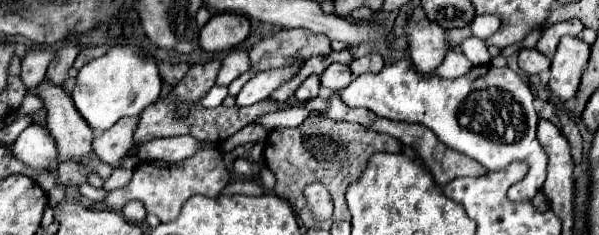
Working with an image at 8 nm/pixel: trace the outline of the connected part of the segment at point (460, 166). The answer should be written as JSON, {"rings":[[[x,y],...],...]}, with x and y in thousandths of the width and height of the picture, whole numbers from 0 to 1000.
{"rings":[[[556,391],[556,400],[549,409],[549,451],[546,451],[546,468],[536,477],[536,485],[539,485],[543,502],[559,511],[559,519],[569,519],[569,511],[576,511],[576,519],[596,519],[596,528],[606,528],[606,536],[613,536],[613,545],[619,545],[619,553],[626,553],[626,562],[639,562],[639,570],[653,570],[653,579],[666,587],[676,621],[683,621],[683,630],[706,681],[706,698],[710,698],[713,723],[720,732],[720,749],[723,749],[723,766],[730,774],[730,791],[743,791],[743,783],[750,783],[753,766],[760,766],[760,757],[766,757],[766,749],[806,749],[806,740],[813,740],[813,723],[810,723],[800,689],[793,689],[790,672],[783,672],[783,664],[776,664],[776,655],[770,655],[770,647],[760,647],[760,638],[746,630],[743,613],[736,613],[736,604],[730,596],[730,579],[726,579],[713,536],[646,511],[646,502],[629,494],[626,477],[619,477],[619,468],[613,468],[613,460],[579,460],[576,434],[569,434],[569,417],[566,417],[563,391]]]}

